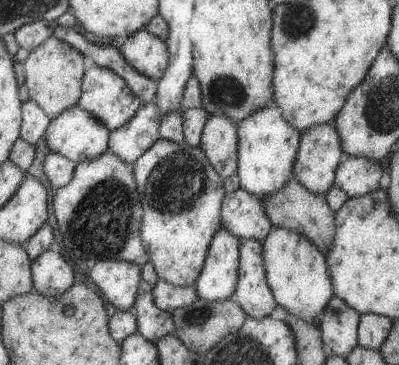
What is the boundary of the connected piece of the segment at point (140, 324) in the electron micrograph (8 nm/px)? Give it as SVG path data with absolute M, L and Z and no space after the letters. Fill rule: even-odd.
M143 279L139 281L135 302L129 311L135 315L136 332L152 343L162 336L174 334L172 314L153 304L152 285Z

